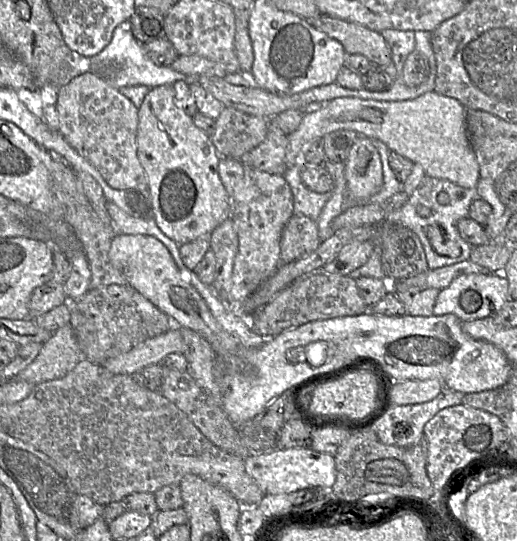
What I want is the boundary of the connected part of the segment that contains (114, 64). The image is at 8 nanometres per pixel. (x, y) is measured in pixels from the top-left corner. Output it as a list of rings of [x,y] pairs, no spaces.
[[[128,23],[117,27],[109,44],[100,53],[88,59],[88,71],[117,89],[134,85],[154,88],[161,85],[173,85],[177,81],[187,78],[187,75],[177,72],[171,67],[154,64],[144,53],[142,44],[133,36]]]

